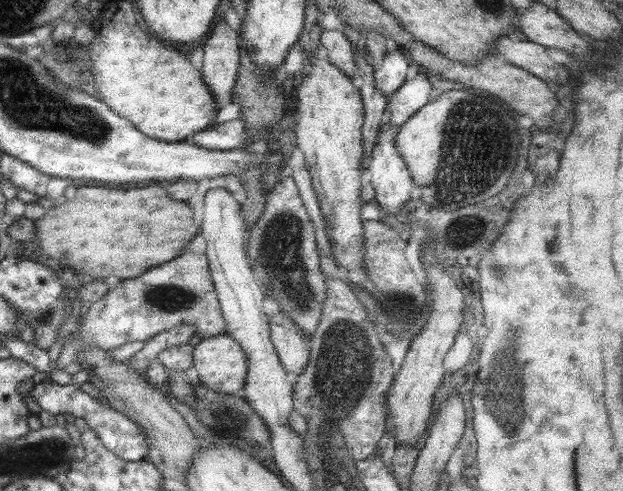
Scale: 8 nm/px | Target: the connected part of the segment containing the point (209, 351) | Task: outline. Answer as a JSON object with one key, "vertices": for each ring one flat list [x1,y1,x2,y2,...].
{"vertices":[[220,335,203,339,193,348,193,370,191,375,198,383,211,391,219,393,236,393,245,387,248,361,243,347,231,336]]}

